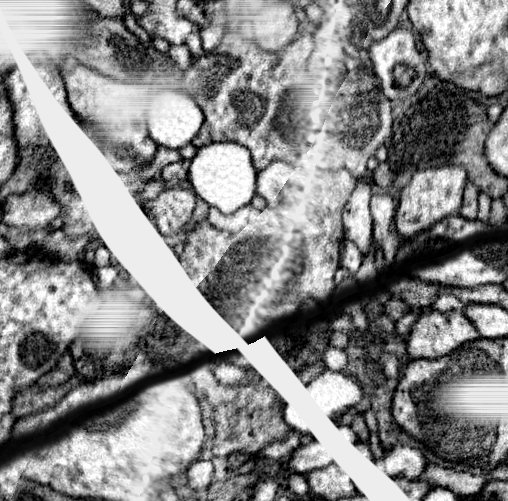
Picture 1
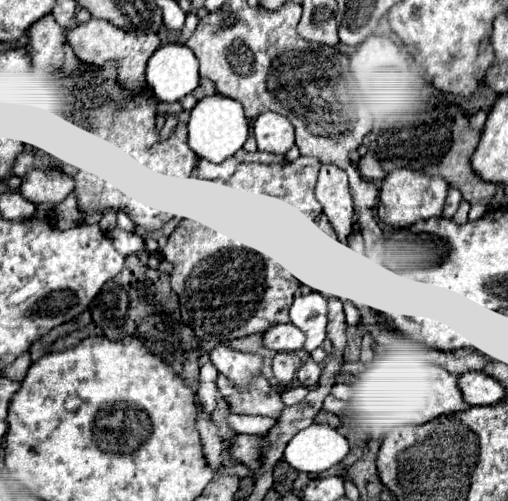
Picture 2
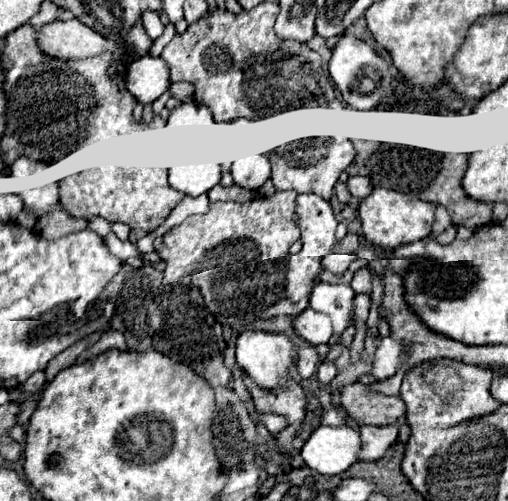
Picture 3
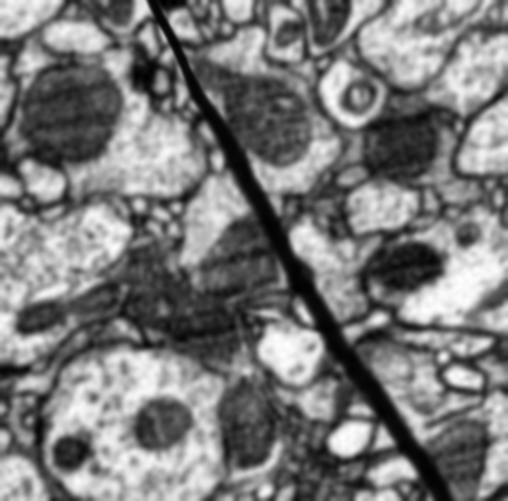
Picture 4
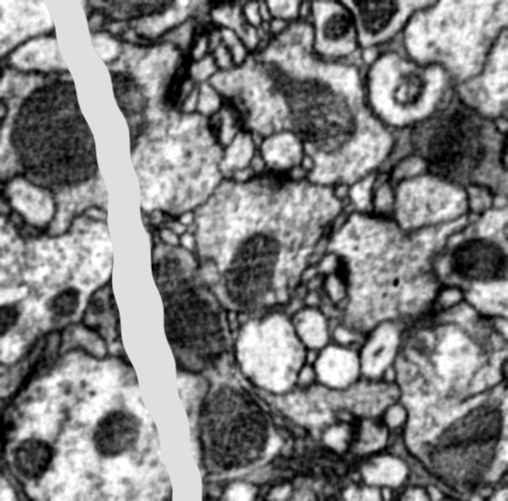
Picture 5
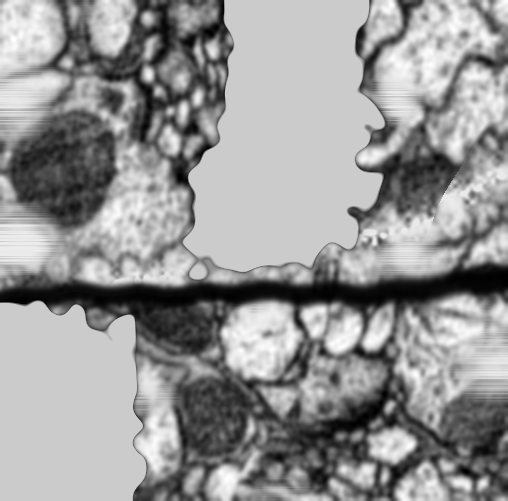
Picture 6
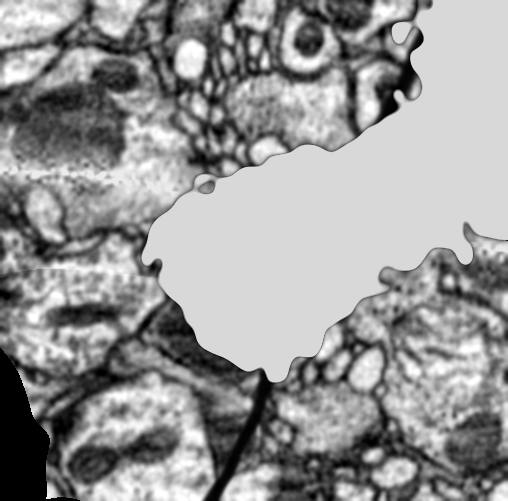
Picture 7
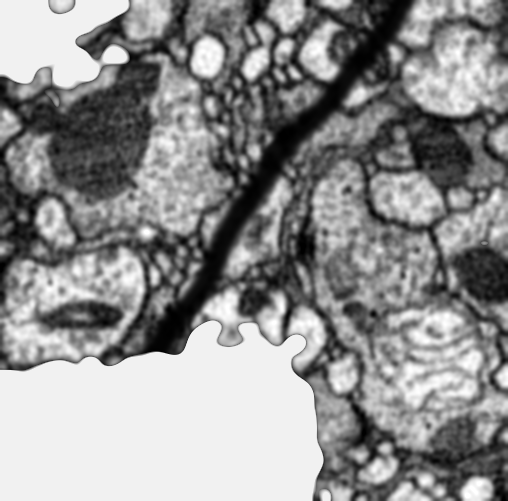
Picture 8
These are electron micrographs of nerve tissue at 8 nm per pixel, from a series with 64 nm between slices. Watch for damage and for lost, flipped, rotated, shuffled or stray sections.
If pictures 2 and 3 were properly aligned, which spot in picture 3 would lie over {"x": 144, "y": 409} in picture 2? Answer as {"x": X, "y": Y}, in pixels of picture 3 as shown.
{"x": 166, "y": 413}

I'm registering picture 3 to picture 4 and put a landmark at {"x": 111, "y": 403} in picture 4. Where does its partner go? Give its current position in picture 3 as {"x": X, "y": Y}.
{"x": 99, "y": 418}

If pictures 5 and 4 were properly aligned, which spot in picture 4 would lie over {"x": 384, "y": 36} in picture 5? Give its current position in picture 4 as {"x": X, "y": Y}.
{"x": 337, "y": 41}

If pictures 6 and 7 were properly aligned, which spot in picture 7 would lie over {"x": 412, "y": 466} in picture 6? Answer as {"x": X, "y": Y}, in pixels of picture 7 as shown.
{"x": 407, "y": 491}

